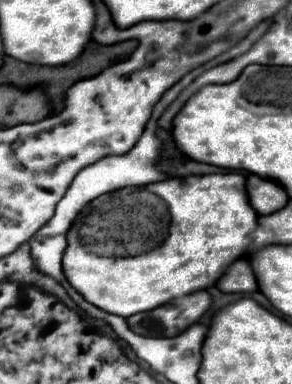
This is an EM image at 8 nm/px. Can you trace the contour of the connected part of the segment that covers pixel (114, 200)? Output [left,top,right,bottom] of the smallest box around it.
[63,174,259,318]

